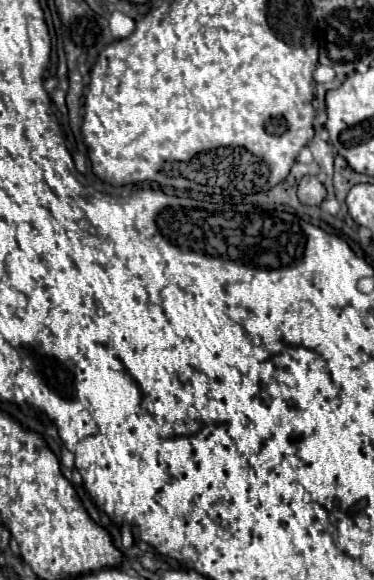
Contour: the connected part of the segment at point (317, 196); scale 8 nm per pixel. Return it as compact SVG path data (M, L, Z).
M304 176L298 184L298 200L308 206L318 206L326 198L326 188L316 176Z

